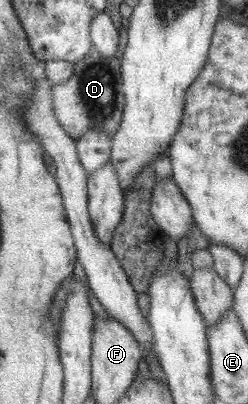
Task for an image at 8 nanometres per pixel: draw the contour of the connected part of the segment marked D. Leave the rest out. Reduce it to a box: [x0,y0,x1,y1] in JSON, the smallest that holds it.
[52,47,126,141]

